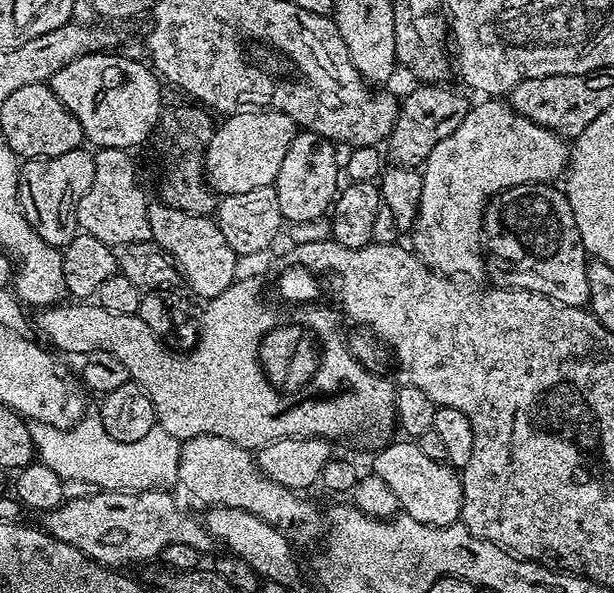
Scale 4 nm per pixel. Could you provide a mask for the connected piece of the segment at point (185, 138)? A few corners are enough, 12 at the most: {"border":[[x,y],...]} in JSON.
{"border":[[166,104],[151,138],[160,200],[209,215],[205,179],[214,114]]}

